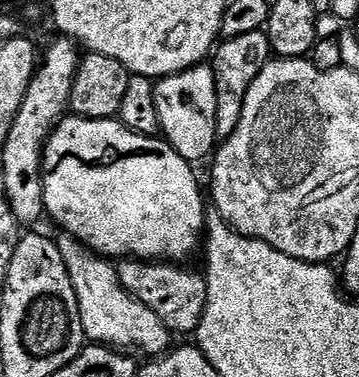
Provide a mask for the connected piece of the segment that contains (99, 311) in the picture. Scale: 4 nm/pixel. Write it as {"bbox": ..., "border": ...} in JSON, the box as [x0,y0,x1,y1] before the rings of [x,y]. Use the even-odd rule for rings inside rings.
{"bbox":[58,234,174,358],"border":[[[64,234],[61,237],[58,243],[62,262],[66,262],[66,274],[70,274],[70,282],[78,298],[85,337],[91,343],[123,350],[128,354],[145,352],[148,358],[163,356],[169,351],[174,341],[167,326],[162,318],[158,318],[158,314],[154,314],[154,310],[150,310],[150,306],[142,306],[142,302],[138,302],[138,298],[134,298],[122,286],[117,265],[111,259],[102,258],[100,253],[87,248],[75,236]]]}

